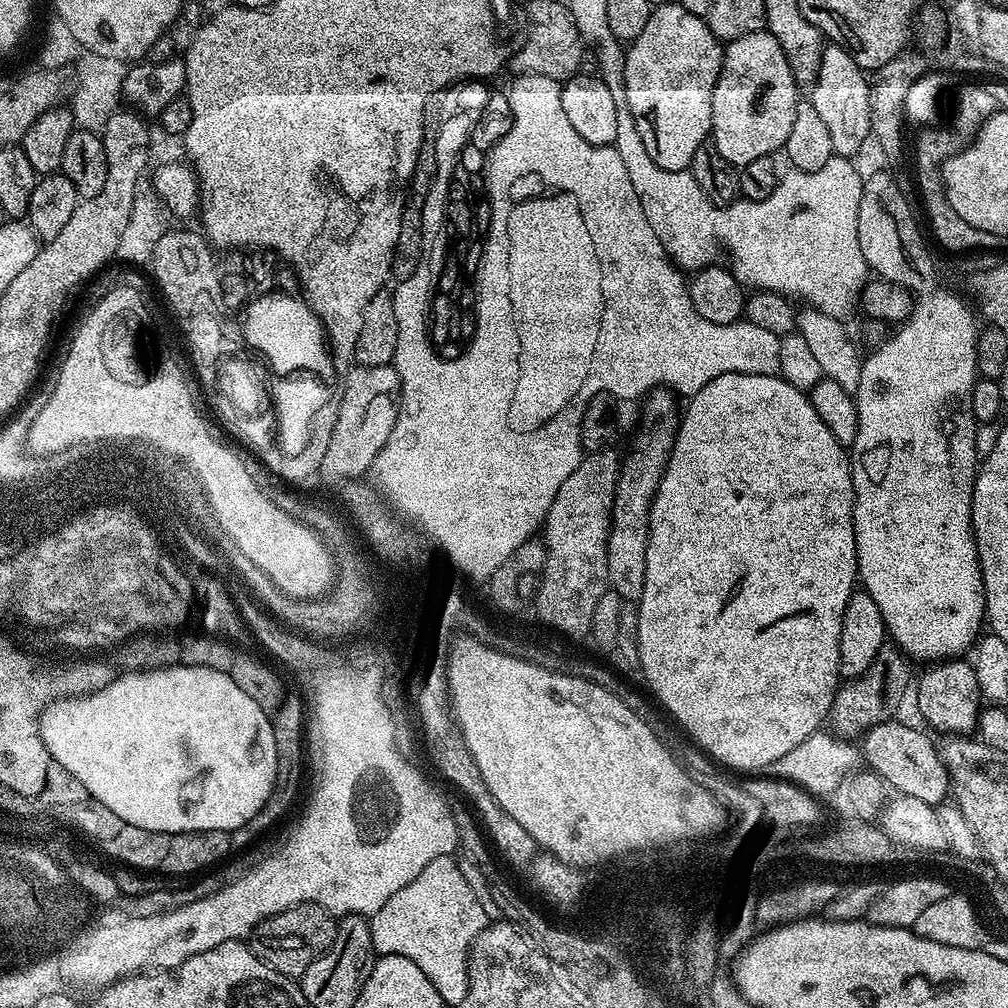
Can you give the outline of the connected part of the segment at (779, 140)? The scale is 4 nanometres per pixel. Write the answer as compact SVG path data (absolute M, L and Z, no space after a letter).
M765 30L729 40L724 48L724 65L714 86L711 143L726 162L737 166L779 153L786 138L790 138L797 103L794 74L790 74L790 62L786 62L778 38Z

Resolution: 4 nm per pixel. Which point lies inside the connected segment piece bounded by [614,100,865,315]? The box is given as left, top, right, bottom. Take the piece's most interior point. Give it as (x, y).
(783, 244)

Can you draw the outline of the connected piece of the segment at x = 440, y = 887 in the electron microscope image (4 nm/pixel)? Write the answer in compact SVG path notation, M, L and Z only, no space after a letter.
M451 855L434 858L414 882L402 886L371 917L370 923L372 946L380 956L410 958L449 1006L459 1006L468 989L468 950L489 919L466 882L464 868L452 859Z

